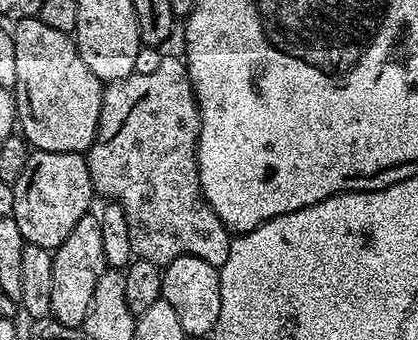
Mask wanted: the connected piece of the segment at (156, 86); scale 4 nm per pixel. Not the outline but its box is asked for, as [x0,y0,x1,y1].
[85,57,231,268]

